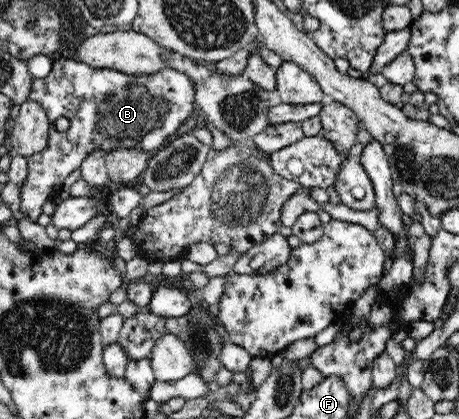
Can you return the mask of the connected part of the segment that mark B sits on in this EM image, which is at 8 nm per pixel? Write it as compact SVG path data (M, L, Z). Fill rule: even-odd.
M57 56L52 59L49 75L43 79L34 79L30 100L43 107L52 126L49 130L47 147L26 157L28 173L24 183L19 186L21 201L18 211L23 217L35 223L43 213L43 205L60 195L65 178L72 171L80 169L81 163L93 147L100 147L106 152L119 146L138 147L143 151L154 153L167 143L165 139L175 133L177 127L191 115L195 97L190 78L172 68L165 69L157 75L134 77L113 69L93 68L78 59L63 59ZM60 118L69 120L69 127L65 131L57 130L55 127L55 121Z

